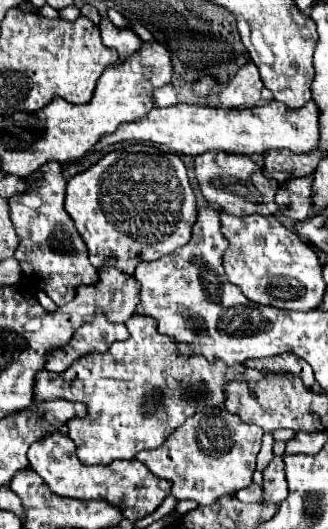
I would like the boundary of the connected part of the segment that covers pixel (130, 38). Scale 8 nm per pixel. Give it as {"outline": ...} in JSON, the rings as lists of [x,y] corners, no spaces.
{"outline":[[[101,16],[99,30],[101,30],[101,40],[105,42],[105,46],[115,48],[119,52],[119,58],[127,58],[131,52],[141,48],[141,40],[133,30],[117,28],[107,16]]]}

